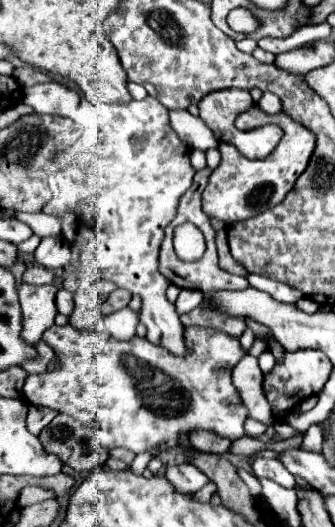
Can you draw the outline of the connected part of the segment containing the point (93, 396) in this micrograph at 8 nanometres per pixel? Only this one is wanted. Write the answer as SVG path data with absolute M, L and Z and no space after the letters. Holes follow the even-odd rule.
M54 324L44 332L42 340L54 350L56 368L42 374L28 374L22 388L22 396L28 404L46 406L80 420L80 424L88 426L94 432L96 442L104 448L122 446L132 452L146 452L152 446L164 444L164 450L168 450L176 448L180 432L190 432L190 430L212 430L228 440L242 438L246 434L242 424L248 418L248 412L240 402L240 396L230 380L232 368L244 356L238 338L232 338L224 332L210 328L184 328L184 336L186 336L188 354L180 358L170 354L166 348L156 346L140 336L120 342L100 332L76 330L70 324L66 326ZM172 402L174 404L178 402L178 412L166 414Z

